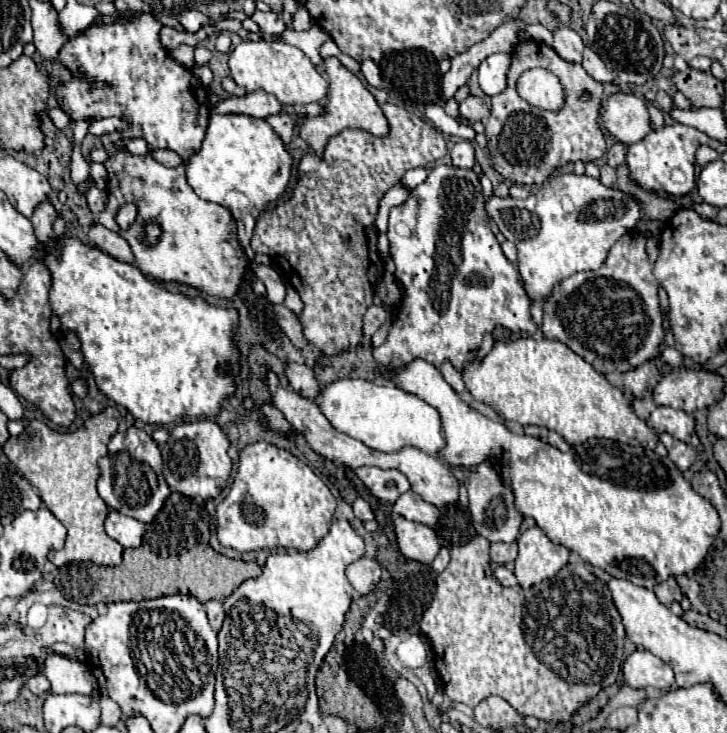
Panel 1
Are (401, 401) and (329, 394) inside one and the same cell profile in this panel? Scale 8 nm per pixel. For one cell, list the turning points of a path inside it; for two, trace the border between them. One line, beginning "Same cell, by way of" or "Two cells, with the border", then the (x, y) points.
Same cell, by way of (365, 402)

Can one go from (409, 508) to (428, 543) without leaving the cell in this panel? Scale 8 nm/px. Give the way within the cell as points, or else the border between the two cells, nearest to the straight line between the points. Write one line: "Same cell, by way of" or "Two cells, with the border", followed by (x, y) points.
Two cells, with the border (392, 515), (402, 516), (404, 519), (408, 519), (408, 521), (423, 523), (428, 527), (434, 528)

